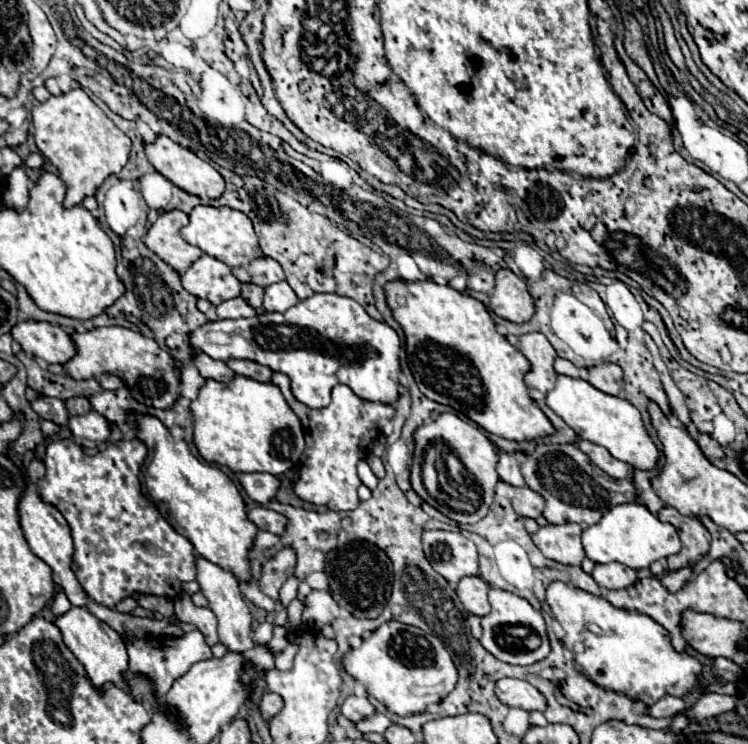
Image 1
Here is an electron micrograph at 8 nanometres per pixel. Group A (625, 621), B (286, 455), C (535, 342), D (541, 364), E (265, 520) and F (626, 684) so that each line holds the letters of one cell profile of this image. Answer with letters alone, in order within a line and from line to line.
A F
B
C D
E

